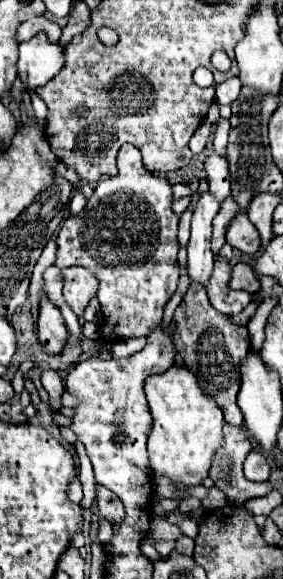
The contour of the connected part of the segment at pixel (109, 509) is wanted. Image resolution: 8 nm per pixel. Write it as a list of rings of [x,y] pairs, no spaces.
[[[97,485],[97,499],[99,499],[101,517],[107,519],[111,525],[121,525],[125,519],[125,507],[119,501],[119,497],[113,491]]]

